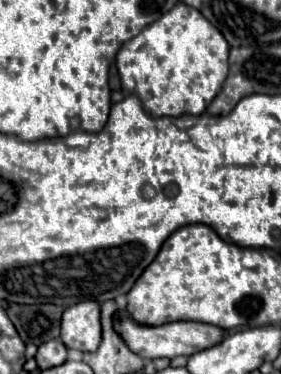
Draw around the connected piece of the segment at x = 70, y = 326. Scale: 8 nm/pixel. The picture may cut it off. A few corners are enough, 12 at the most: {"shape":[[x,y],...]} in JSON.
{"shape":[[83,301],[61,317],[67,349],[97,351],[99,303]]}

